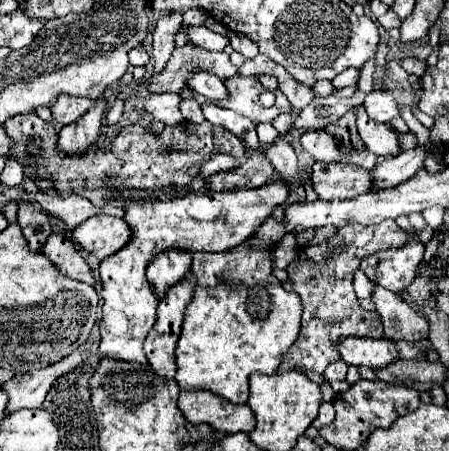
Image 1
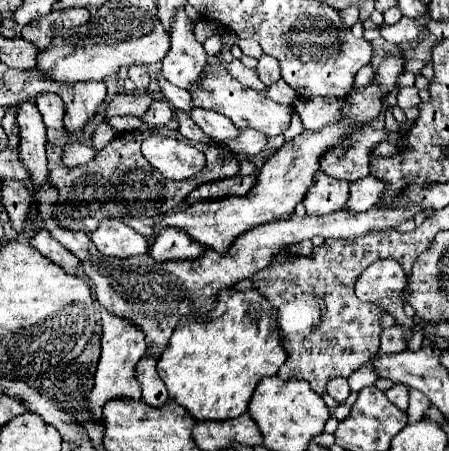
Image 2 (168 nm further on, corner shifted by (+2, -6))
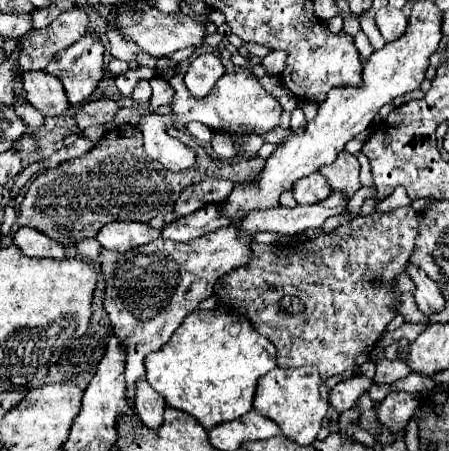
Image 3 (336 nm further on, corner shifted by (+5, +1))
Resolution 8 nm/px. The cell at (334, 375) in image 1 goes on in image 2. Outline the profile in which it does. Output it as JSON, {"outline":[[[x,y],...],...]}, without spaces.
{"outline":[[[331,380],[329,386],[327,386],[327,394],[337,402],[337,404],[343,404],[349,396],[349,384],[347,380]]]}

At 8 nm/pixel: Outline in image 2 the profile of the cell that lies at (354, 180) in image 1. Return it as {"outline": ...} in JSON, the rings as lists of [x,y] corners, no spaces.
{"outline":[[[319,172],[315,178],[315,184],[311,186],[311,190],[307,190],[303,204],[307,214],[323,216],[323,214],[341,210],[343,204],[347,202],[347,196],[349,196],[349,182],[335,180]]]}

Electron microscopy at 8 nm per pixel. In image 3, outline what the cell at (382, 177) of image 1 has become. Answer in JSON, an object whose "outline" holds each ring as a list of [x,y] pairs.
{"outline":[[[334,191],[316,205],[298,205],[294,209],[280,207],[270,209],[268,213],[256,213],[256,217],[248,217],[248,221],[244,221],[244,229],[248,229],[248,233],[276,231],[284,235],[298,235],[306,229],[322,227],[326,219],[340,215],[346,209],[346,203],[348,197],[344,191]]]}

